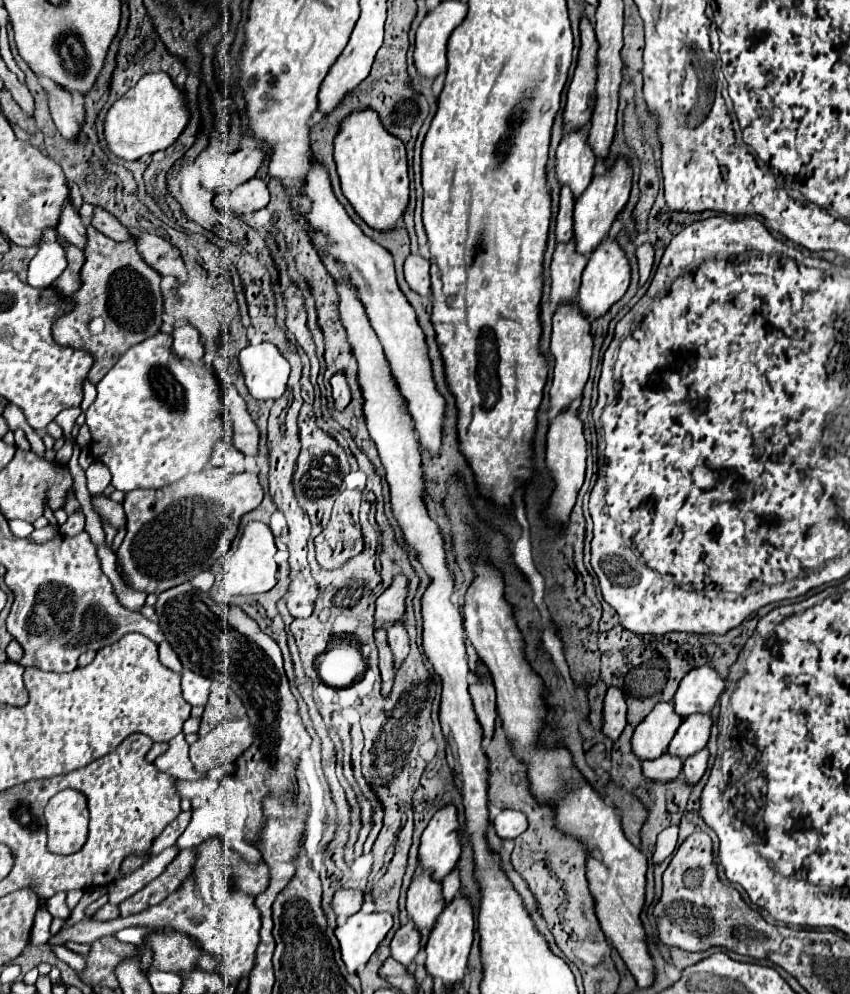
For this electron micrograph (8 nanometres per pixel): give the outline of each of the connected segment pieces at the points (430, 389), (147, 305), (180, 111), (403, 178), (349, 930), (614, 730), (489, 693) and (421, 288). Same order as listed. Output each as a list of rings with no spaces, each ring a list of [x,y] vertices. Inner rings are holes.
[[[313,162],[311,170],[305,176],[303,196],[309,198],[311,208],[305,214],[309,236],[313,246],[319,250],[319,256],[337,282],[349,282],[361,304],[365,306],[365,314],[369,318],[371,328],[375,330],[379,342],[383,344],[385,356],[393,368],[395,378],[399,380],[403,396],[409,400],[409,412],[415,422],[415,430],[419,434],[419,442],[429,450],[437,452],[441,446],[441,424],[445,400],[435,390],[435,382],[431,376],[431,364],[427,360],[427,344],[423,340],[423,330],[415,320],[415,310],[403,296],[395,280],[393,256],[371,238],[367,238],[361,228],[347,216],[341,202],[335,198],[329,172],[323,164]]]
[[[93,226],[87,228],[87,248],[85,248],[85,264],[81,270],[81,282],[83,286],[69,296],[75,302],[73,312],[61,316],[55,322],[53,336],[59,344],[71,346],[71,348],[85,348],[93,354],[95,364],[89,372],[89,382],[97,384],[107,370],[127,352],[127,348],[147,340],[147,336],[153,336],[161,328],[161,316],[163,316],[163,298],[161,298],[161,276],[143,262],[139,256],[135,244],[131,242],[115,242],[107,236],[103,236]],[[93,316],[101,316],[105,320],[105,330],[101,334],[89,332],[89,322]]]
[[[145,74],[123,98],[119,98],[105,118],[105,138],[111,152],[123,160],[139,160],[157,150],[167,150],[189,122],[187,94],[179,90],[169,74]]]
[[[355,112],[345,118],[335,138],[335,162],[341,190],[353,210],[373,230],[393,230],[409,204],[409,176],[403,142],[389,132],[383,132],[375,112]]]
[[[357,912],[349,916],[345,924],[337,926],[335,936],[341,944],[341,956],[349,972],[357,972],[369,962],[391,926],[393,916],[389,912]]]
[[[611,686],[605,696],[605,706],[603,706],[603,734],[611,740],[617,740],[625,728],[625,712],[627,704],[623,698],[623,692],[617,686]]]
[[[479,664],[479,672],[483,674],[483,678],[477,680],[477,684],[473,684],[469,688],[469,694],[471,694],[471,700],[473,700],[473,710],[477,714],[481,730],[483,730],[483,738],[493,738],[495,718],[497,718],[495,688],[493,688],[493,680],[487,674],[485,664]]]
[[[409,254],[405,260],[405,280],[421,296],[431,296],[429,260],[419,254]]]

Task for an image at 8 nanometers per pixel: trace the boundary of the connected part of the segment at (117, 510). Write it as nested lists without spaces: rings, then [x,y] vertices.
[[[95,496],[93,508],[103,520],[109,520],[115,530],[119,526],[125,526],[125,512],[123,512],[123,506],[119,502],[113,502],[113,500],[103,498],[103,496]]]

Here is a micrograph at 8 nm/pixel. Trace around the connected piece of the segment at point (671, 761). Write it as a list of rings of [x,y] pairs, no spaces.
[[[665,752],[655,760],[643,760],[643,774],[647,776],[647,780],[663,784],[675,780],[681,774],[681,768],[683,768],[683,758],[673,756],[669,752]]]

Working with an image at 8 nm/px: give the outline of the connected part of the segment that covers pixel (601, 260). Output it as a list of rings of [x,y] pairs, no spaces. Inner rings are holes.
[[[605,238],[597,248],[595,254],[591,254],[587,268],[583,270],[581,290],[579,290],[579,306],[585,312],[589,320],[595,320],[603,316],[625,292],[631,280],[631,266],[625,256],[625,250],[619,246],[617,238]]]

